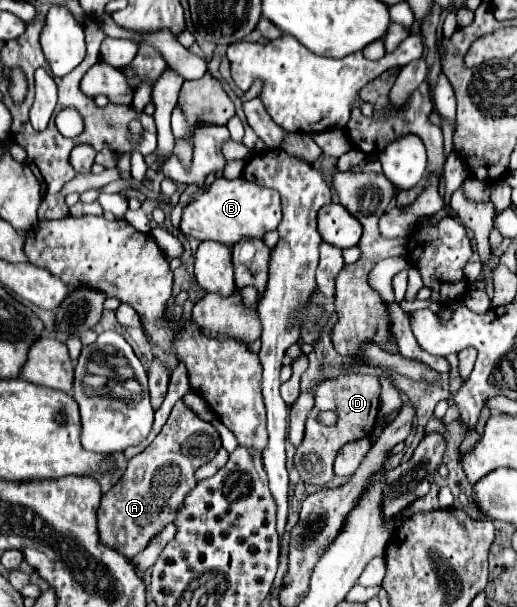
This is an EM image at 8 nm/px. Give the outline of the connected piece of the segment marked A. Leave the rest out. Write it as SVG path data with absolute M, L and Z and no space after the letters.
M177 402L169 414L169 420L157 434L157 438L141 454L137 454L135 458L129 460L129 466L127 466L125 474L121 476L121 480L107 494L103 494L101 506L97 510L101 542L105 546L121 552L127 558L133 558L135 554L139 554L149 544L151 536L159 534L169 522L175 520L175 512L179 512L179 508L183 506L187 492L191 492L191 488L195 488L195 482L197 482L195 470L199 466L203 466L205 462L209 462L217 454L219 448L221 448L221 438L219 438L217 430L209 422L203 422L197 414L193 414L183 402Z

